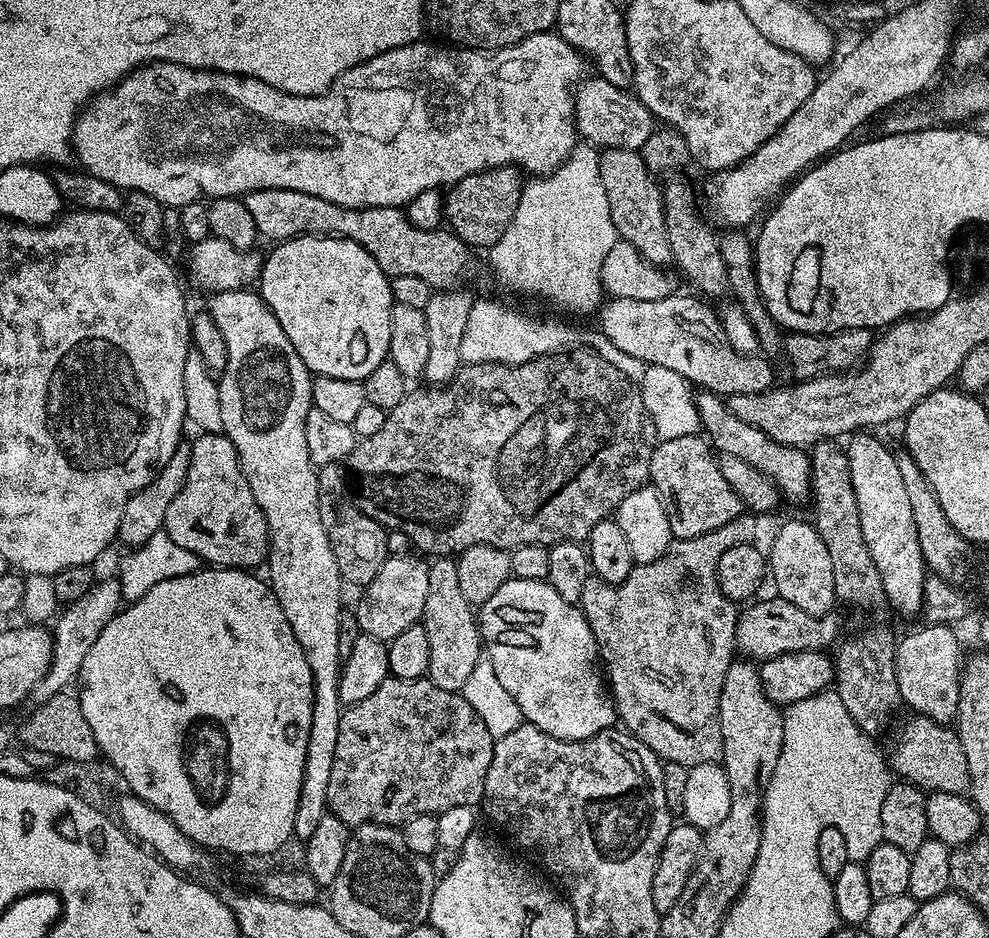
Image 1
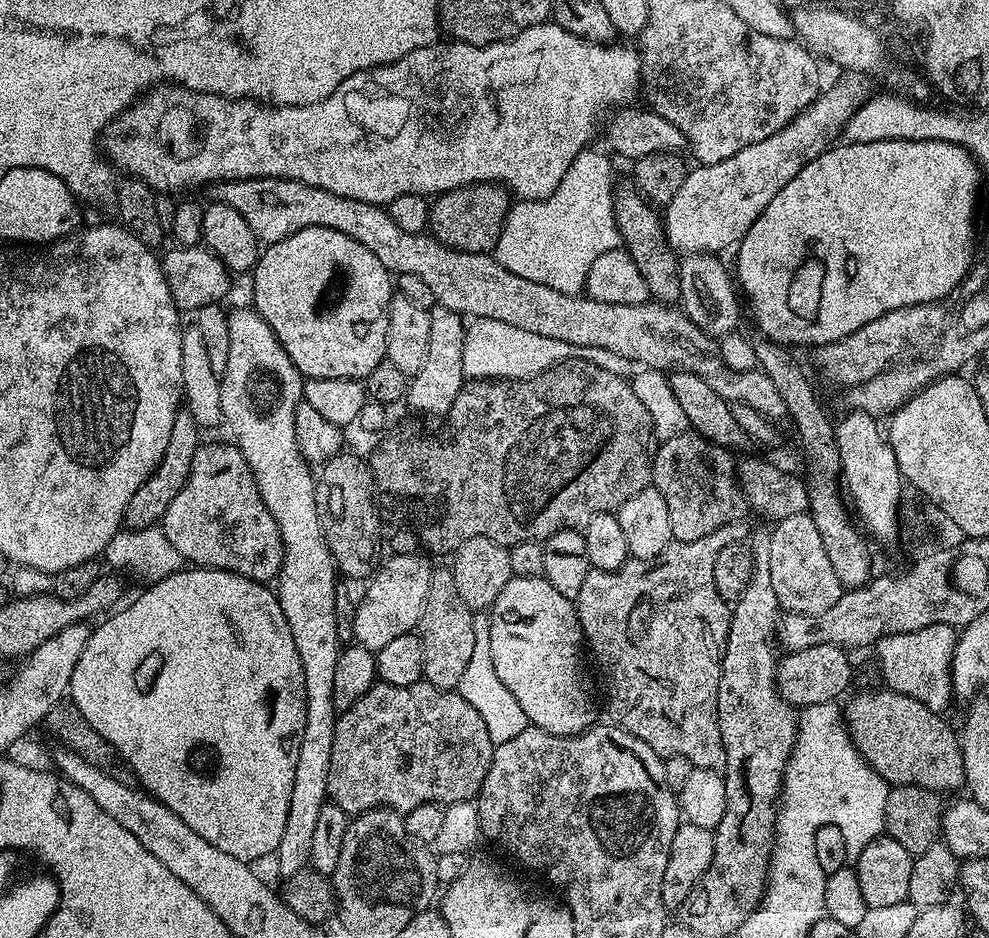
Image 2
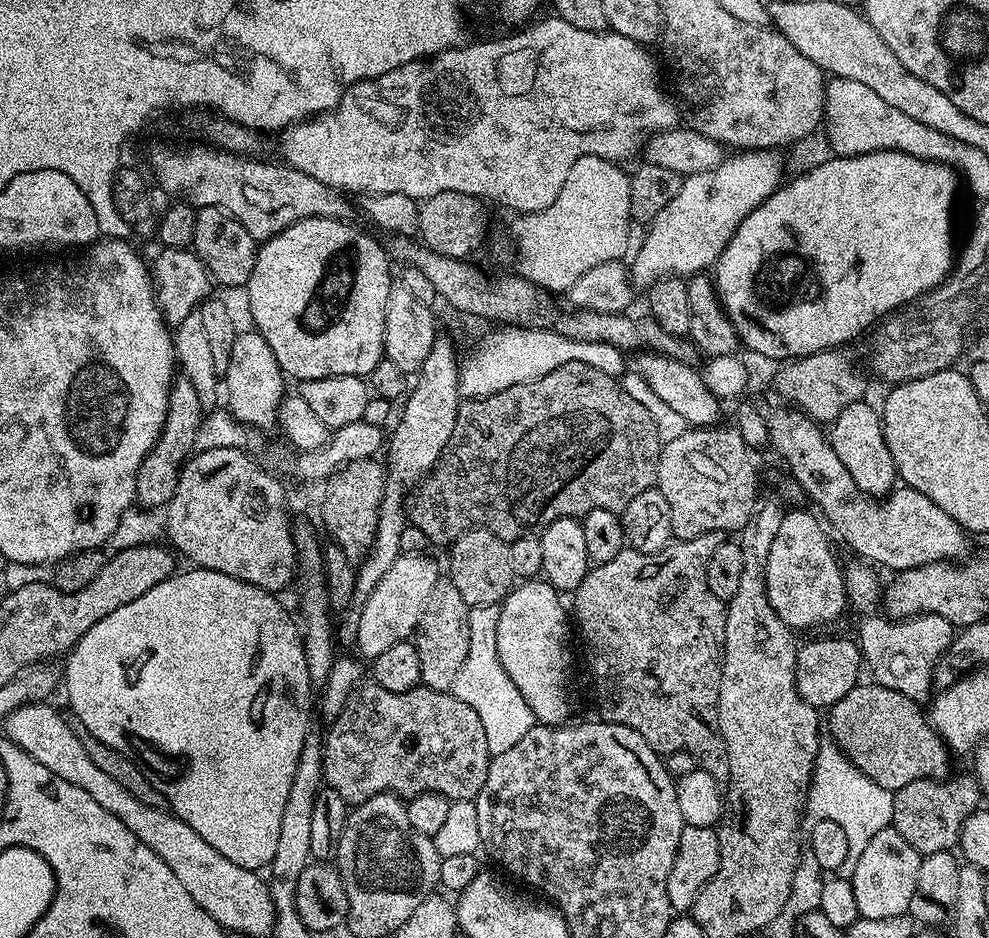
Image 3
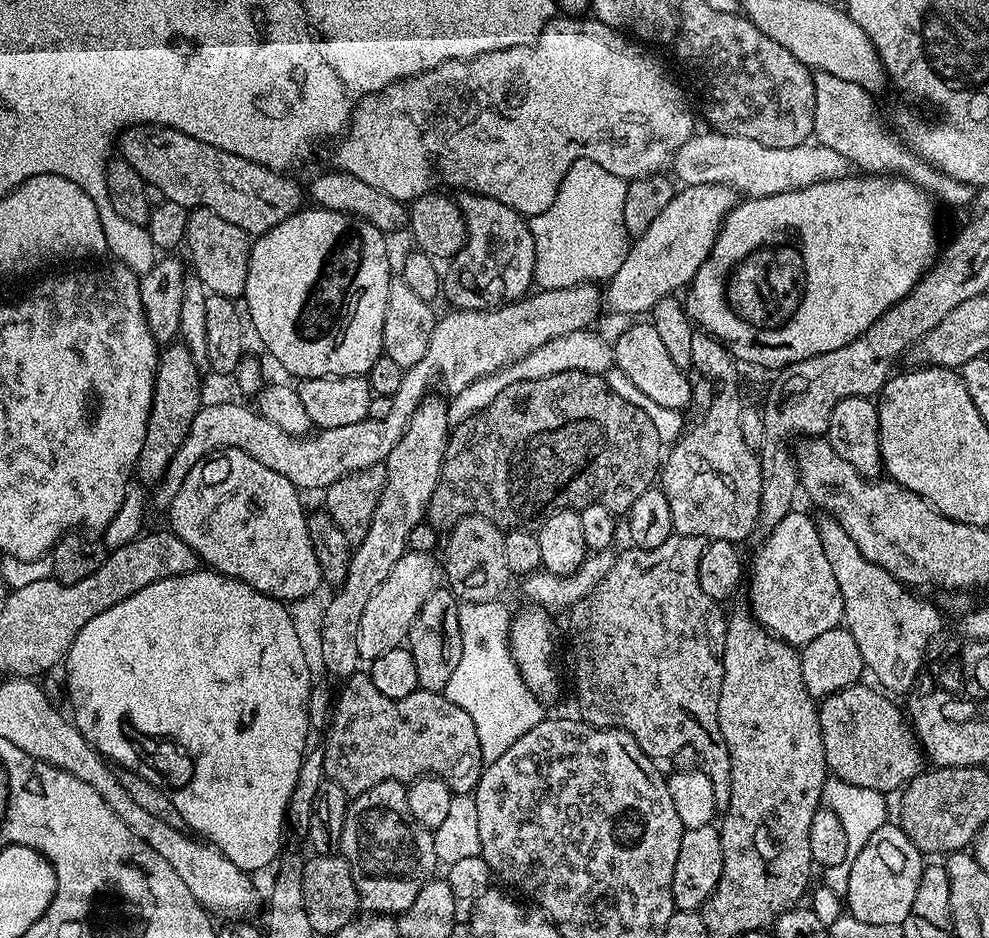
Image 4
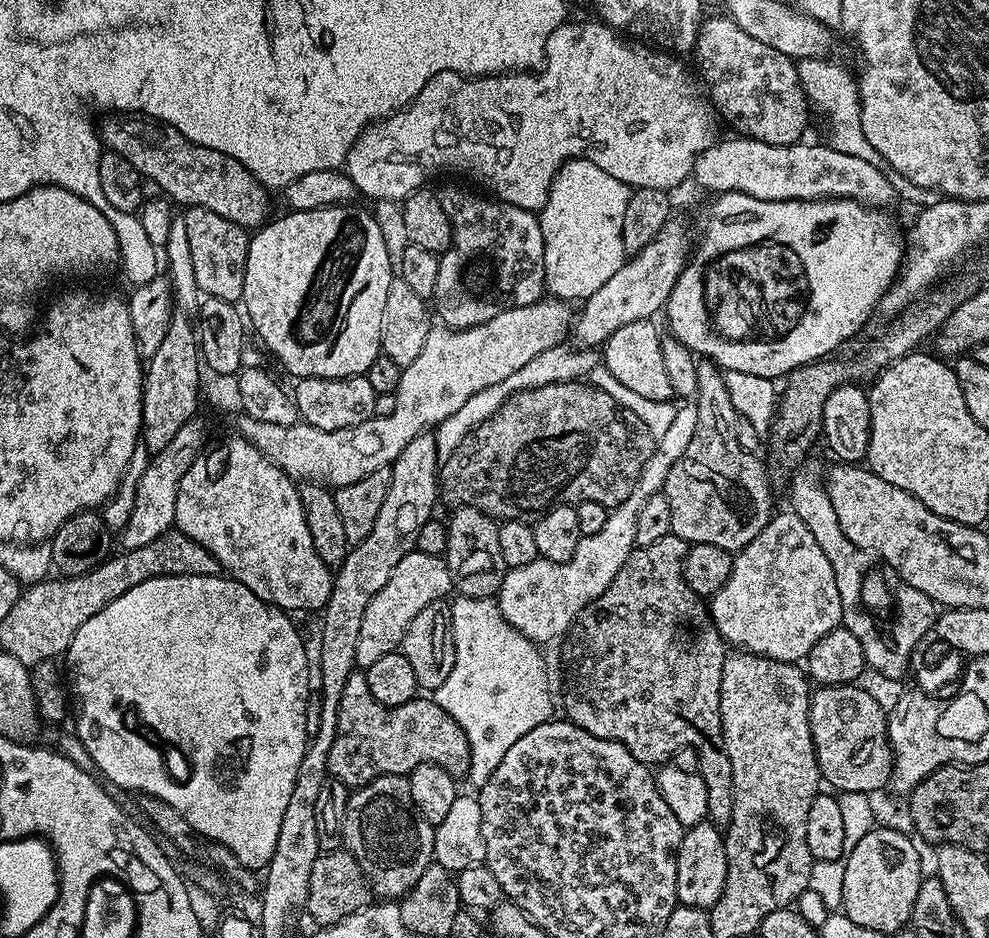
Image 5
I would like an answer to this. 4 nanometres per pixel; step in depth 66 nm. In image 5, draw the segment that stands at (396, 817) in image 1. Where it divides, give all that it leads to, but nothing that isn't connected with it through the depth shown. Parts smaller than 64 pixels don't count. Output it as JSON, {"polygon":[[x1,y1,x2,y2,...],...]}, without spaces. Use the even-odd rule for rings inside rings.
{"polygon":[[360,670,352,672,350,678,346,678,346,686,342,686,342,702,338,702,338,726,337,733,334,734,334,744,330,747,328,776,334,780,340,780,349,790,355,790,361,788,363,784,369,784,370,781,379,776,407,776,409,772,413,772,415,768,423,764,437,764,445,768,451,776,467,777,470,770,470,742,466,742,466,734,462,730,462,726,458,726,458,722,454,722,454,718,450,718,450,714,446,714,446,710,442,710,442,706,438,706,435,699,432,698,428,698,428,700,415,698,398,706,383,705,370,692,365,673]]}

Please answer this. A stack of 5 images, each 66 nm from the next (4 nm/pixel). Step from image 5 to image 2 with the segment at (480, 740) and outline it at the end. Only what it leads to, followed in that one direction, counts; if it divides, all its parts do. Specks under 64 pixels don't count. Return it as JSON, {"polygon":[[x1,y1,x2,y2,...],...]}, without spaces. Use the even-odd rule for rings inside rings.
{"polygon":[[484,614,473,615,474,622,474,654,470,654,470,662,460,679,458,689,460,696,482,714,482,722,486,722,486,734,490,734,493,745,510,742,518,738,524,729,529,727,526,714,522,706,518,706,518,698,502,686,502,678,498,678,498,670,494,670,494,658,490,654,490,630,488,629,488,616]]}

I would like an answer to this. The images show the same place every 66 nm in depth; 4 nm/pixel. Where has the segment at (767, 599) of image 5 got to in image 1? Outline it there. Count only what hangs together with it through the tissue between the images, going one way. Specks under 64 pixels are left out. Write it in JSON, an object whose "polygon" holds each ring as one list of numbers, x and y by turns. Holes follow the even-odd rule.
{"polygon":[[807,519,788,520,776,532,770,552,770,580,776,583,775,595,779,599,806,610,806,614,821,616,837,607,834,573,830,567,830,553]]}

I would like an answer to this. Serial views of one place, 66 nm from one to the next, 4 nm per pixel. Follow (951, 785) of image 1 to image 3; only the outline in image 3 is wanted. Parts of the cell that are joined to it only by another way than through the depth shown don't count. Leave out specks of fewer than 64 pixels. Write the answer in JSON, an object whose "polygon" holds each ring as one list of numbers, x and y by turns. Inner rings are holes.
{"polygon":[[875,682,864,683,857,683,856,687,850,690,850,694,846,694,846,698,838,698,838,702,832,705,827,713,826,728,832,731,831,739,836,747,856,769,866,774,866,778,893,794,902,790,902,786,910,786,910,782,945,779,949,775,950,749,932,727,925,709,917,701,906,698,906,694,898,694,898,690,890,690]]}

